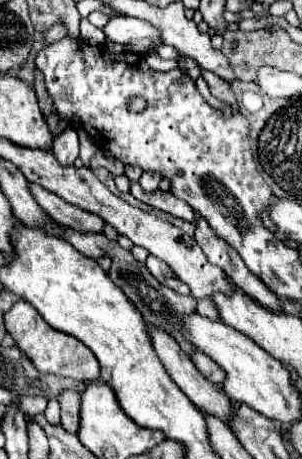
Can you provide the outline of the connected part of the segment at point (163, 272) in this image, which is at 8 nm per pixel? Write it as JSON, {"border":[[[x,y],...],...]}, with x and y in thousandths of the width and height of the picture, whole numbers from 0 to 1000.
{"border":[[[490,556],[483,582],[490,582],[490,590],[497,590],[530,617],[543,617],[550,625],[563,625],[563,630],[576,630],[576,634],[589,634],[589,638],[603,638],[603,643],[629,643],[629,630],[616,625],[616,617],[603,617],[596,608],[583,608],[570,582],[550,577],[536,564],[523,564],[523,560],[510,560],[510,556]]]}

